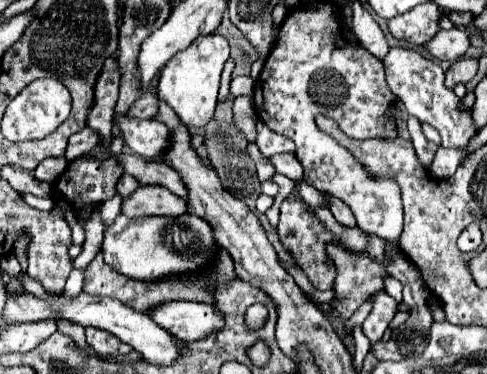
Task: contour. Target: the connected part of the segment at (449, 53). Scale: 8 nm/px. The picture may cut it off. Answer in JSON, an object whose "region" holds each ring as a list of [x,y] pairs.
{"region":[[[452,28],[452,30],[440,30],[436,40],[428,42],[428,52],[430,56],[434,56],[436,60],[458,60],[466,54],[466,50],[470,48],[470,38],[466,36],[466,32]]]}

